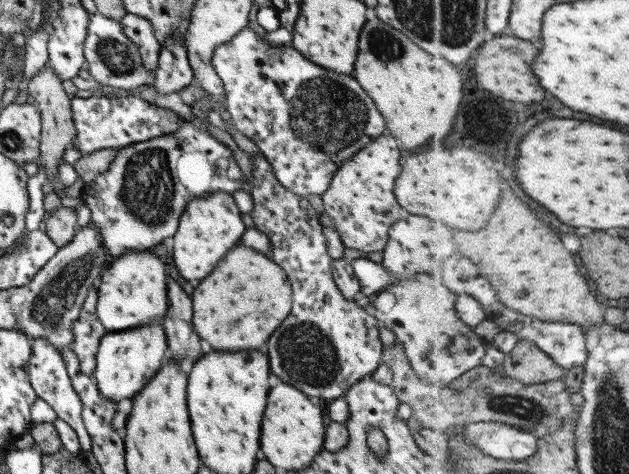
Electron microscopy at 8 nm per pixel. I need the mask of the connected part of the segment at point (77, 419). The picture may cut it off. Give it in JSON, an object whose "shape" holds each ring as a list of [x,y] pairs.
{"shape":[[[32,338],[30,342],[31,353],[28,359],[27,373],[30,386],[35,392],[35,396],[40,398],[43,402],[46,402],[56,413],[57,418],[63,420],[68,426],[72,427],[72,430],[76,433],[79,445],[81,446],[81,452],[90,450],[91,440],[89,439],[81,419],[82,405],[80,405],[76,393],[72,390],[70,379],[67,375],[67,369],[65,368],[60,353],[43,338]]]}

